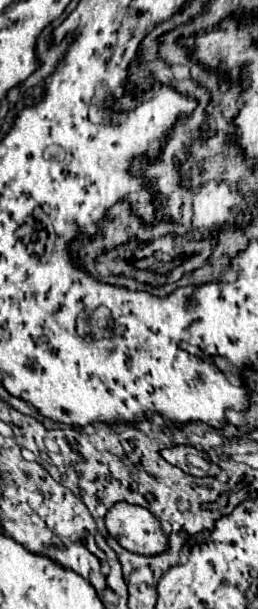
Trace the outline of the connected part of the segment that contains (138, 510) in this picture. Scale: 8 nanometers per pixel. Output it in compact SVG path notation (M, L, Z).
M118 501L106 513L106 529L118 543L134 553L154 555L166 549L166 537L154 515L138 505Z

